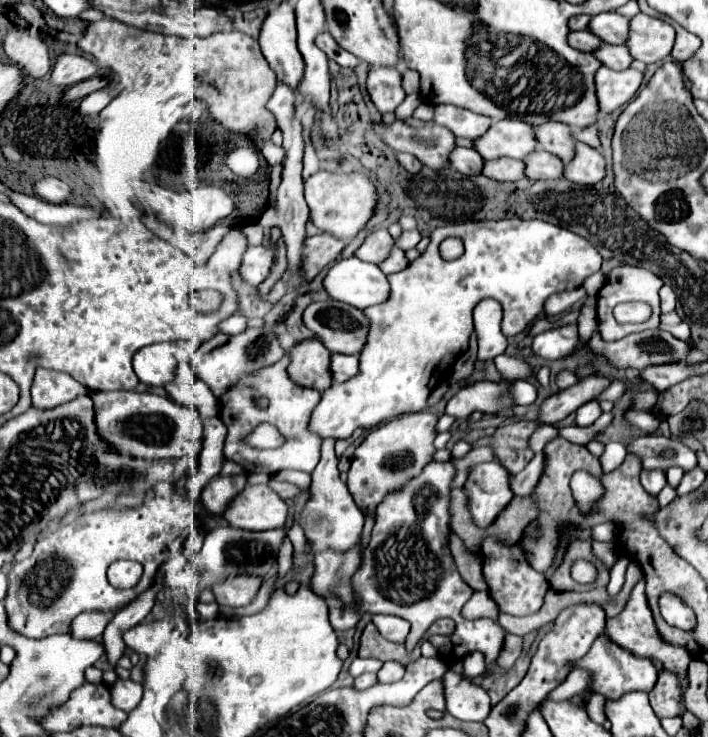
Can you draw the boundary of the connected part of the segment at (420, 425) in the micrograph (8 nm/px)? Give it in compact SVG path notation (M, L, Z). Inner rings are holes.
M429 411L423 413L405 413L397 419L391 419L385 425L375 427L363 443L355 449L347 487L357 503L357 507L375 511L375 507L383 501L383 497L393 491L393 487L407 483L411 477L419 475L421 469L431 461L433 455L433 439L435 439L435 423L437 417Z

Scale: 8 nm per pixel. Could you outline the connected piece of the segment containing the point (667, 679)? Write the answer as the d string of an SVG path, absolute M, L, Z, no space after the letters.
M669 671L659 673L659 679L649 693L649 703L659 719L681 715L685 705L683 705L683 699L677 687L677 679L673 673Z

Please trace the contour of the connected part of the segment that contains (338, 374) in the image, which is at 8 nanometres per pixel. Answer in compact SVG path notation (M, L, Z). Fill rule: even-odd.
M333 353L331 355L331 375L333 375L333 383L343 383L347 379L351 379L353 375L357 375L359 369L359 355L339 355Z

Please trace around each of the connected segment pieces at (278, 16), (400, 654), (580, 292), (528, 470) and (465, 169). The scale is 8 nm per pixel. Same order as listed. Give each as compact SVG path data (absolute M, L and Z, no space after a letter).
M283 1L267 13L259 35L259 45L267 63L277 73L277 79L285 81L293 89L303 73L303 59L297 51L295 39L295 9L289 1Z
M369 623L365 629L363 629L363 635L361 635L361 641L359 641L359 657L375 657L379 661L399 661L399 663L407 663L409 661L417 661L421 657L421 643L419 641L415 645L415 649L411 653L405 651L405 645L403 643L391 643L387 641L385 637L381 637L381 633L377 631L377 627L373 623Z
M579 287L579 289L573 289L573 291L563 291L563 293L557 293L553 297L549 297L549 301L545 301L543 305L543 313L547 317L555 317L555 315L561 315L565 311L569 311L575 303L579 303L581 299L585 299L585 289Z
M543 453L535 455L535 459L531 459L531 463L517 475L511 475L509 479L509 485L511 485L511 491L515 497L521 497L521 495L529 495L531 489L535 487L537 479L541 477L541 471L543 471Z
M461 147L461 151L453 149L453 153L449 155L449 161L451 161L451 167L455 167L455 169L461 163L459 173L463 173L463 175L479 175L481 167L483 167L481 155L475 149L467 149L467 147Z

